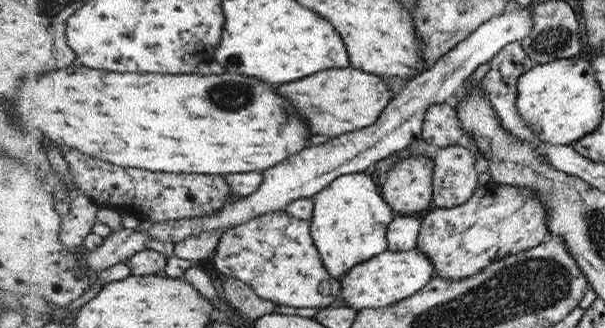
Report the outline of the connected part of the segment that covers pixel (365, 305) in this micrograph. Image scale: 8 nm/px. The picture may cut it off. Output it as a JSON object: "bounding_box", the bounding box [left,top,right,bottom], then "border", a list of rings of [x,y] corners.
{"bounding_box":[340,248,435,311],"border":[[[419,248],[411,250],[391,250],[379,253],[371,260],[364,261],[341,279],[340,298],[347,302],[347,307],[356,311],[388,307],[397,301],[406,300],[425,288],[435,276],[435,264],[427,253]]]}

